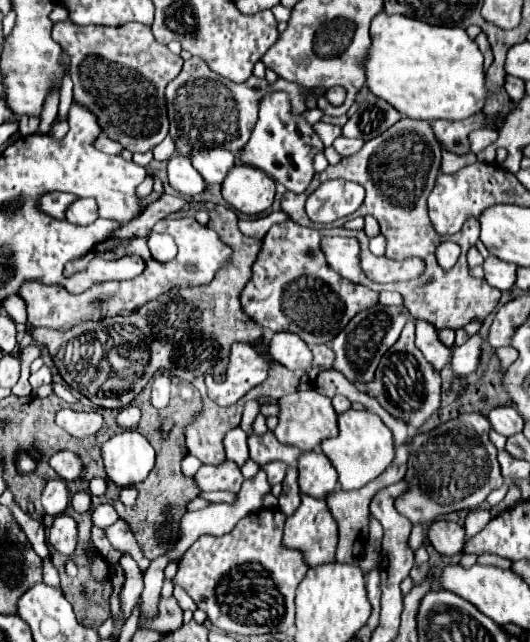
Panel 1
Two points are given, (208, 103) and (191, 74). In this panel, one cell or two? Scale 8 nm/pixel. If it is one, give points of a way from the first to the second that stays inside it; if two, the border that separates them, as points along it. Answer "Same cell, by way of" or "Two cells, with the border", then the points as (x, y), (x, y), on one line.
Same cell, by way of (197, 91)

